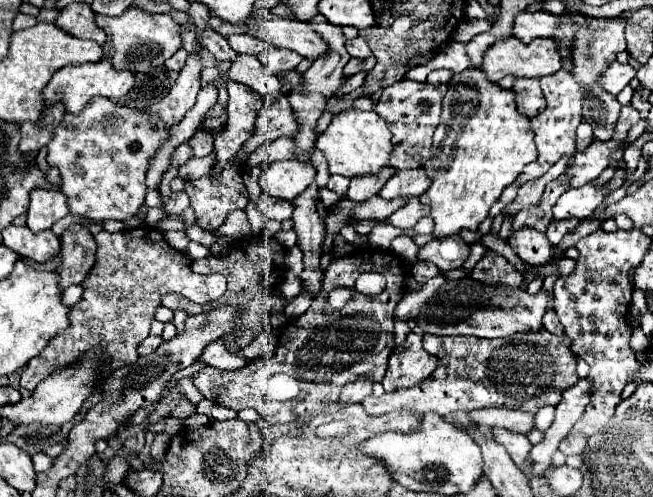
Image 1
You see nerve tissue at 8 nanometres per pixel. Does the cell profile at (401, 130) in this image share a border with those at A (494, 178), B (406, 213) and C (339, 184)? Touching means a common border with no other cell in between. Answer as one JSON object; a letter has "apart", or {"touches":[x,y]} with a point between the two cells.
{"A":{"touches":[434,131]},"B":"apart","C":"apart"}

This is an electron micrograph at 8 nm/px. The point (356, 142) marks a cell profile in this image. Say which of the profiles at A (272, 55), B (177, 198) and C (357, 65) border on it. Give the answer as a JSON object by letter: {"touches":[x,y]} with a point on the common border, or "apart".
{"A":"apart","B":"apart","C":"apart"}

